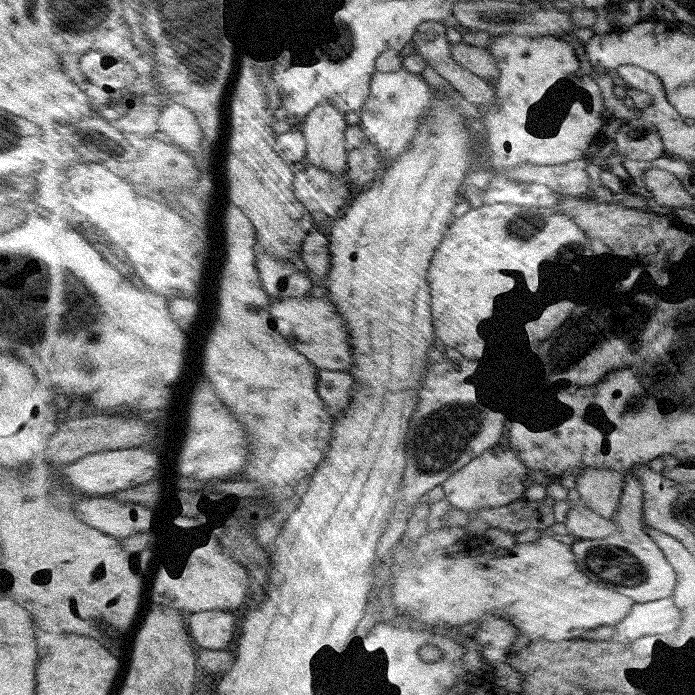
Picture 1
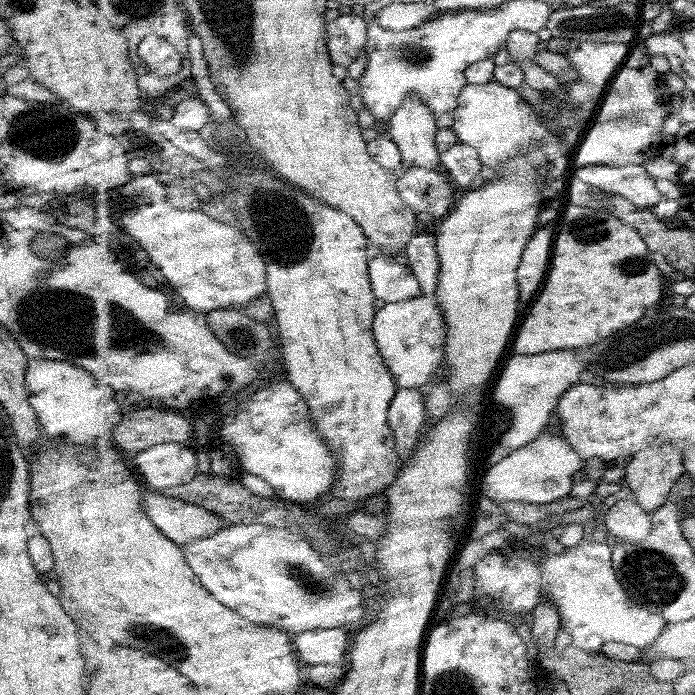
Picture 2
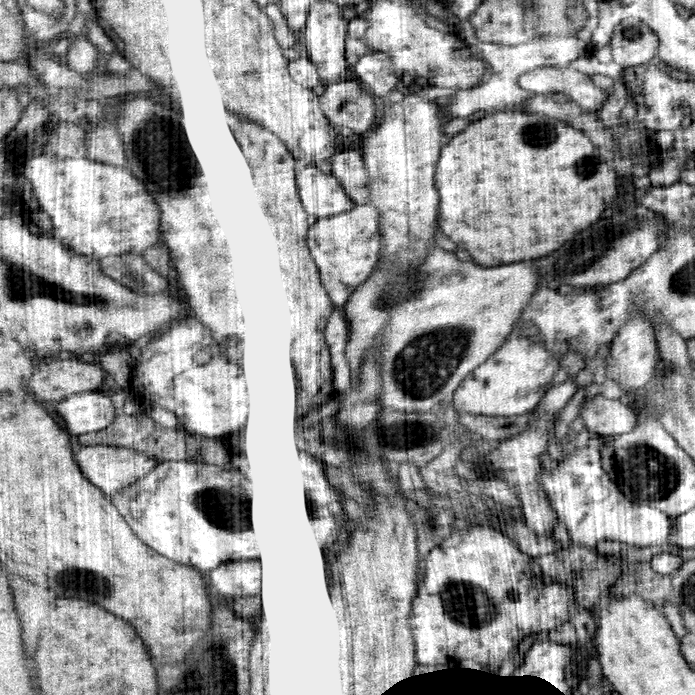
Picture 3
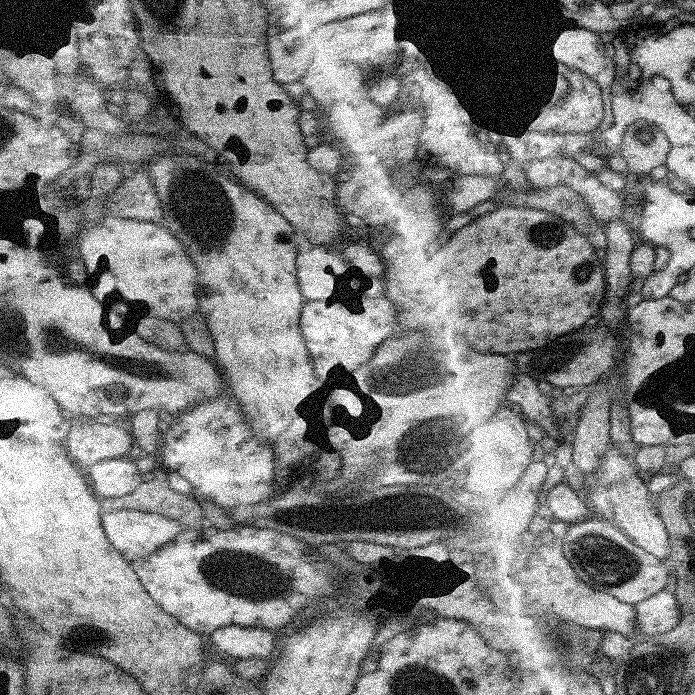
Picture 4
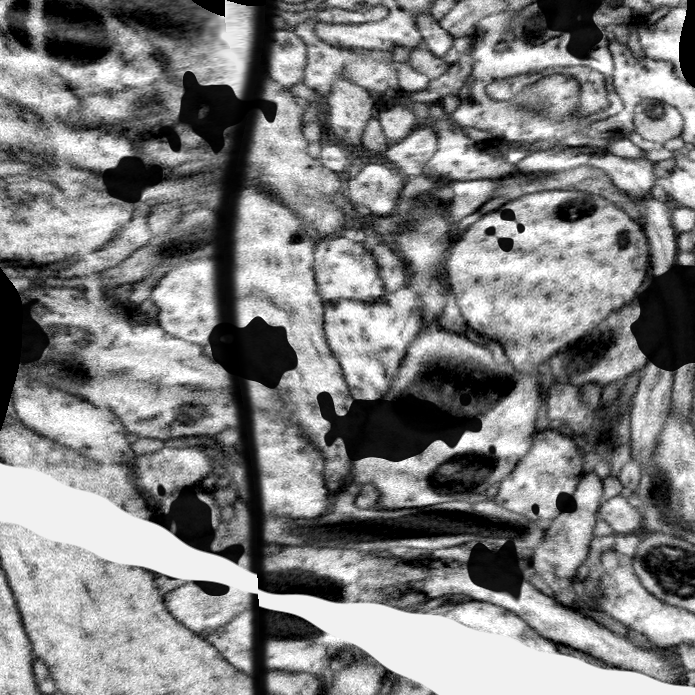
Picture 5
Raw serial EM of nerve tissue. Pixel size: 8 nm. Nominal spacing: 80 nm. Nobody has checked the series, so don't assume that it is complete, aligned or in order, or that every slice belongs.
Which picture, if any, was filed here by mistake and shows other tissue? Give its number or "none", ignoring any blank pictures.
none

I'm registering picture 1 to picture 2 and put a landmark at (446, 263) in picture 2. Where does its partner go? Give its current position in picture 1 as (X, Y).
(345, 264)

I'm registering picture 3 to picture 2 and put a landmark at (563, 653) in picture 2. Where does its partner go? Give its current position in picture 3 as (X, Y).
(563, 558)

